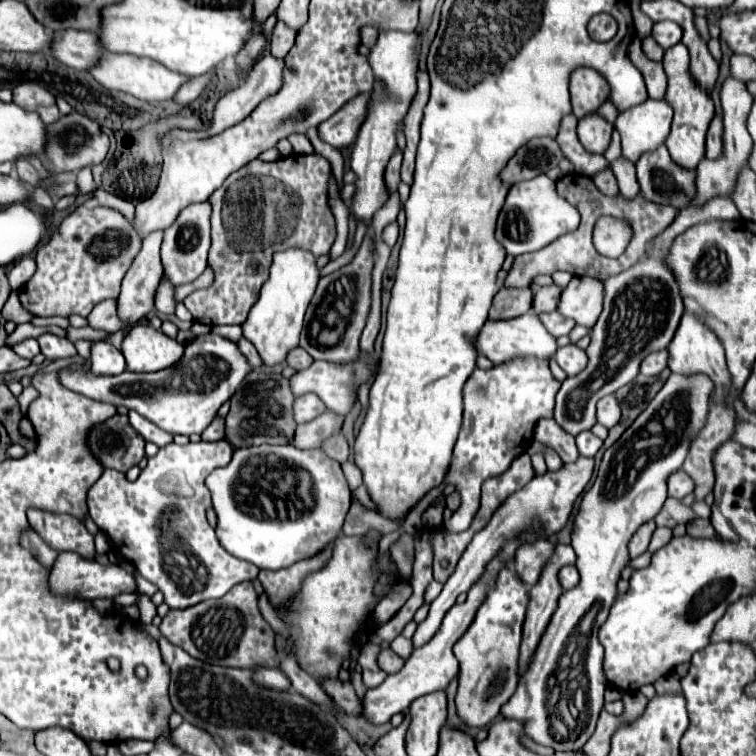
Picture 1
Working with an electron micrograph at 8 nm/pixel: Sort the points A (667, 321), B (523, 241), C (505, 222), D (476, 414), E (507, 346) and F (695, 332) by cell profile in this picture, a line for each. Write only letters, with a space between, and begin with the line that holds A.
A
B C
D
E
F

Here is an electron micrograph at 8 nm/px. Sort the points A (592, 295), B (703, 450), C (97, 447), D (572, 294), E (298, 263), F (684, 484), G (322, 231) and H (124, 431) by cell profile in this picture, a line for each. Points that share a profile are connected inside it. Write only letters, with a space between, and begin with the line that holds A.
A D
B
C H
E
F
G

